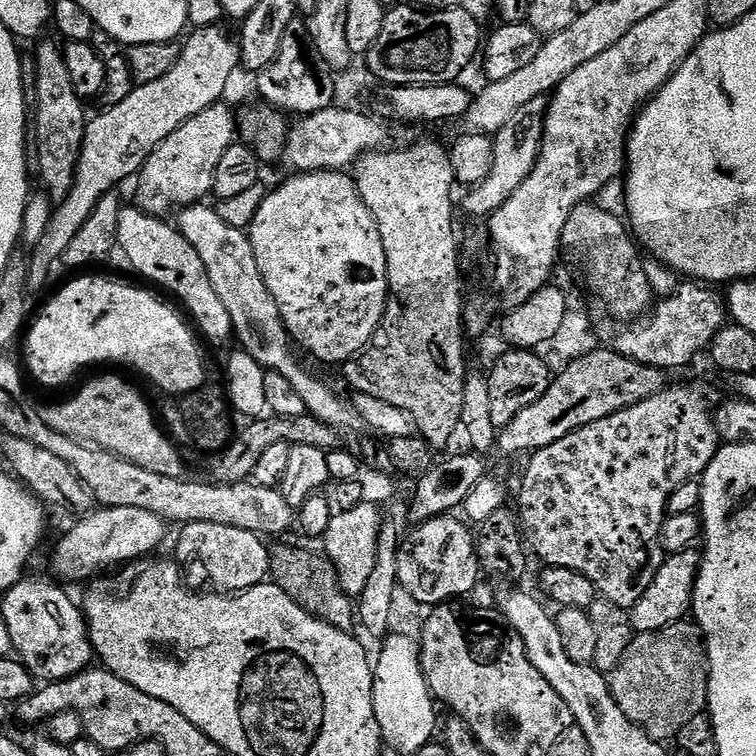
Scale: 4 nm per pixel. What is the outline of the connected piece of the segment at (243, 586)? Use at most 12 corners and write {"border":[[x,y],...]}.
{"border":[[194,522],[179,563],[220,594],[265,583],[272,553],[250,530]]}

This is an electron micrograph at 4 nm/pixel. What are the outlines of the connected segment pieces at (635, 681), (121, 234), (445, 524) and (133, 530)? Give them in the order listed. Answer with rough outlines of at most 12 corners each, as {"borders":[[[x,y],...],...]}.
{"borders":[[[695,623],[633,635],[608,689],[671,741],[708,707]],[[124,206],[116,243],[140,276],[173,292],[212,344],[229,311],[175,223]],[[463,519],[415,525],[398,584],[420,604],[464,598],[482,575]],[[134,506],[79,520],[52,558],[59,581],[139,561],[167,523]]]}

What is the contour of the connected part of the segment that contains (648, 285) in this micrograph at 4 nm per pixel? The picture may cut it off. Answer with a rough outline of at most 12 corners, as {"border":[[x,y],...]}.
{"border":[[579,204],[560,239],[619,322],[653,307],[629,225]]}

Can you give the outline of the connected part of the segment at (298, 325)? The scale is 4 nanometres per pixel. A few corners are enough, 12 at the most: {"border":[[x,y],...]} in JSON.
{"border":[[289,175],[247,229],[299,347],[359,357],[390,299],[351,175]]}

